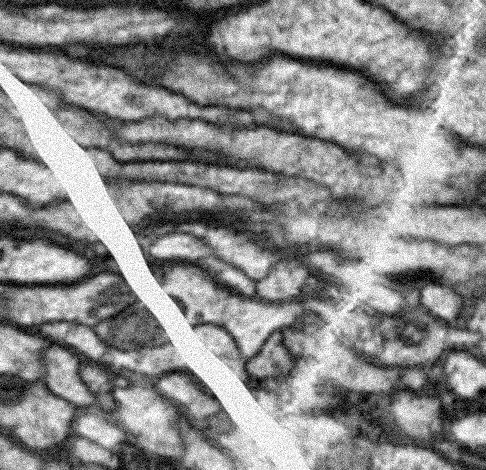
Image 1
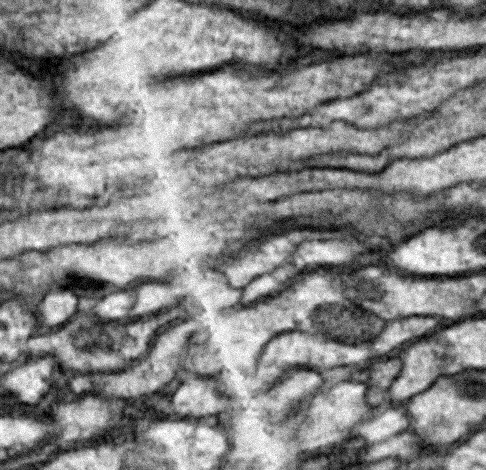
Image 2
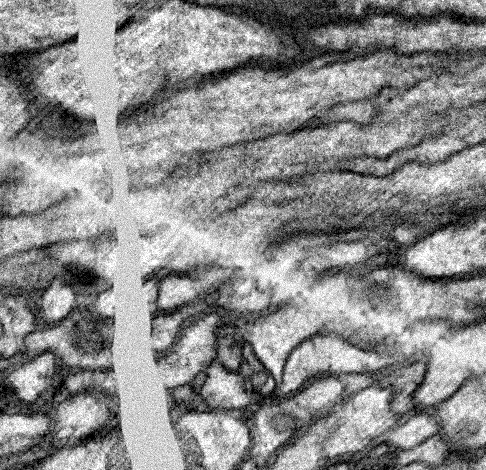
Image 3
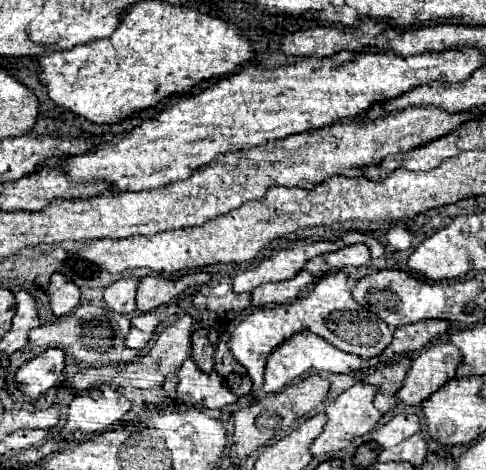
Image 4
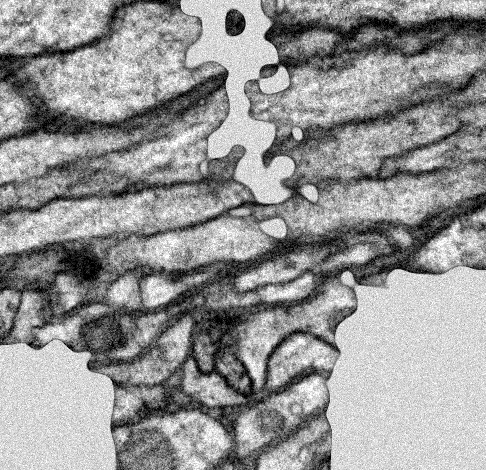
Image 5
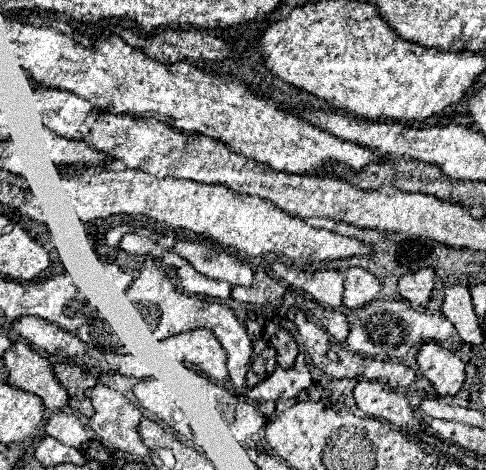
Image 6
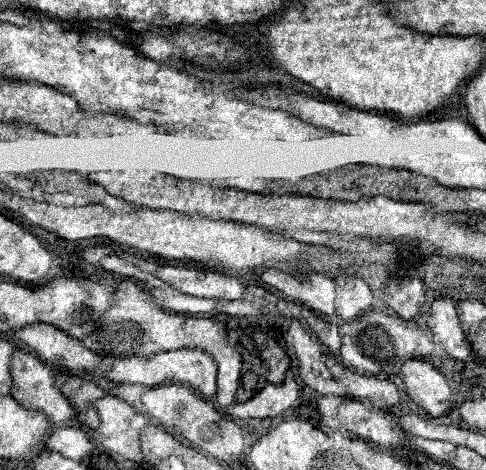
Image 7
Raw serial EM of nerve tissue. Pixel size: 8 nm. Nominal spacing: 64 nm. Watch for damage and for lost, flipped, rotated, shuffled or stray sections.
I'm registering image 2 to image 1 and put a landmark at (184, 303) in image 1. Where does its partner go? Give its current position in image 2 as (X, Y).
(311, 310)

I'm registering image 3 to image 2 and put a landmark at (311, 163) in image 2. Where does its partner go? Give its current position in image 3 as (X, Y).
(315, 166)

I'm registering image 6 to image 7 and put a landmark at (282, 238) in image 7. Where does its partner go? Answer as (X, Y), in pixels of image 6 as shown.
(292, 220)

